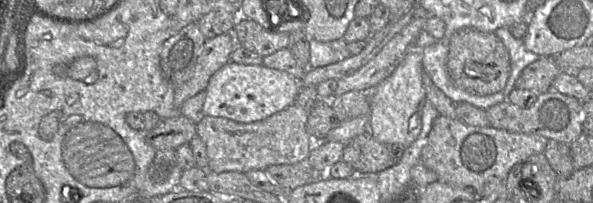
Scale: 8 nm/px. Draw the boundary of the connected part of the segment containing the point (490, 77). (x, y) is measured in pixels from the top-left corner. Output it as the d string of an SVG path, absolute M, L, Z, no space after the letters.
M463 28L450 36L447 76L457 89L479 96L501 92L506 86L510 71L509 52L494 32Z

